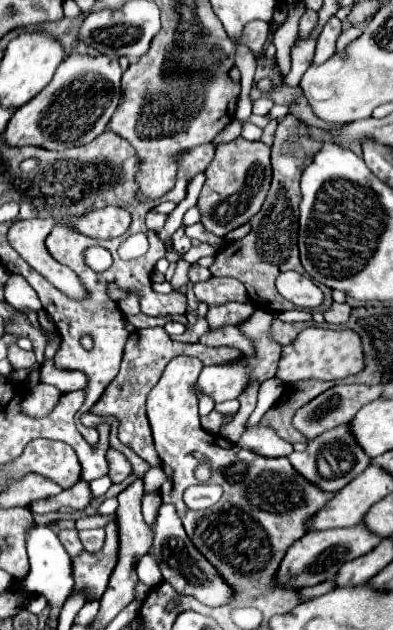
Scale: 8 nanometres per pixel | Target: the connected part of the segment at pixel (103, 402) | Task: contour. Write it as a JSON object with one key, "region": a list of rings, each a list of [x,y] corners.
{"region":[[[164,328],[134,330],[130,334],[128,342],[126,342],[126,354],[122,358],[122,368],[120,368],[118,376],[106,386],[102,398],[90,410],[92,414],[98,414],[98,416],[114,416],[120,422],[120,426],[118,426],[120,442],[130,446],[150,466],[158,466],[160,458],[158,458],[158,454],[154,450],[152,430],[150,430],[148,416],[146,416],[146,396],[156,386],[156,382],[162,376],[166,364],[174,356],[180,356],[180,354],[196,356],[206,366],[210,366],[210,364],[232,364],[232,362],[238,362],[238,358],[240,360],[244,358],[244,352],[240,352],[238,348],[232,348],[232,346],[202,346],[200,342],[186,344],[186,342],[172,340]]]}

